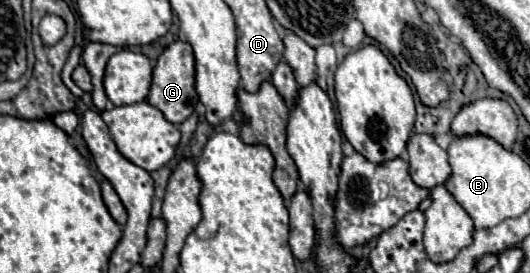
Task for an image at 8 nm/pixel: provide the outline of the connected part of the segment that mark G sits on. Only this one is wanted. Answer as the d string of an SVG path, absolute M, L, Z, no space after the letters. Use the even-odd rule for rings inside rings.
M174 42L170 44L154 66L154 78L148 94L148 102L158 108L172 124L184 122L198 104L198 94L194 90L194 54L190 44Z

